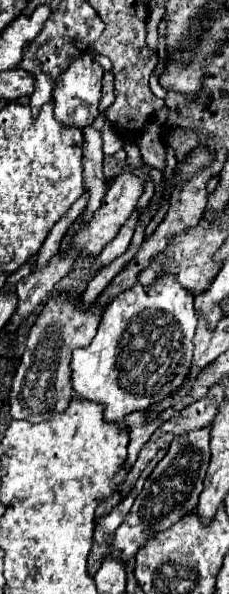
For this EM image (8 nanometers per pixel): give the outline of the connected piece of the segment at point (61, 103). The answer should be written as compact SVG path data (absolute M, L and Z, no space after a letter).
M82 53L58 79L54 89L54 117L62 127L88 127L94 123L94 119L100 115L98 103L100 103L100 79L104 69L100 63L96 63L90 53Z

